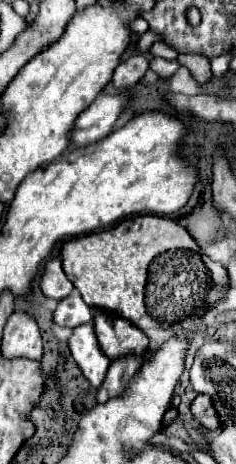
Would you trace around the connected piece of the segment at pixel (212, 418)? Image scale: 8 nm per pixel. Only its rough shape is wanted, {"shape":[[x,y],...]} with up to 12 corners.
{"shape":[[199,394],[191,410],[209,430],[219,428],[211,398]]}

